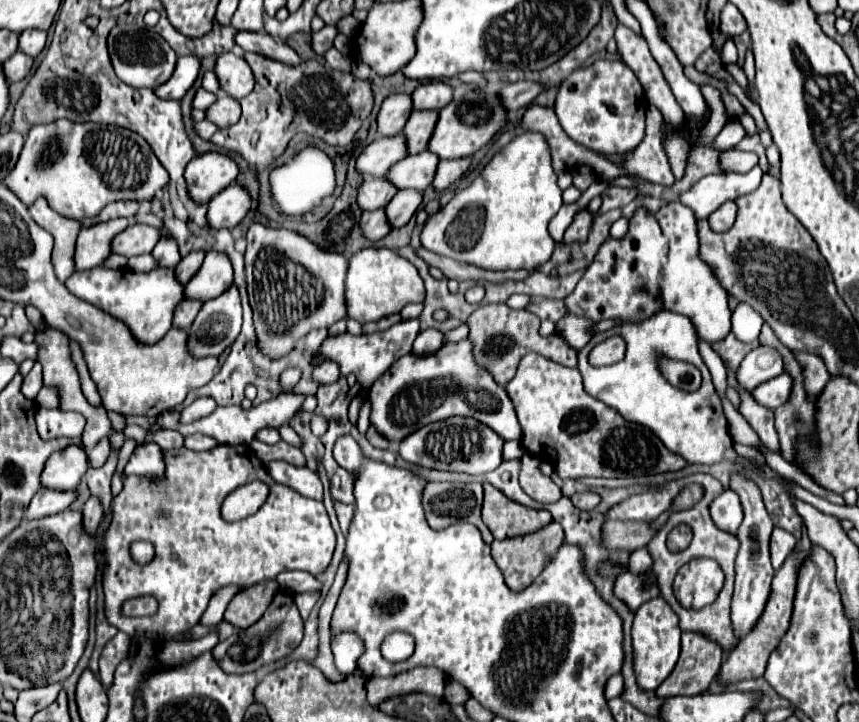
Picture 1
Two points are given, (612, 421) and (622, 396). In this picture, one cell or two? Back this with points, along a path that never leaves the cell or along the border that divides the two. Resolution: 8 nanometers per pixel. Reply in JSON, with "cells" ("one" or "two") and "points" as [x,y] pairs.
{"cells":"two","points":[[584,386],[584,390],[590,396],[597,398],[600,402],[610,406],[610,408],[614,408],[626,420],[641,424],[652,430]]}

